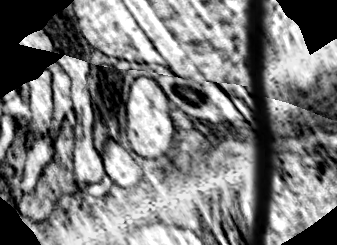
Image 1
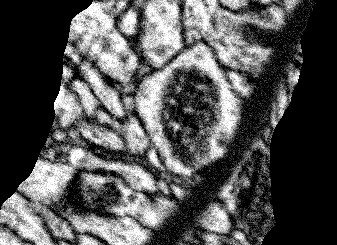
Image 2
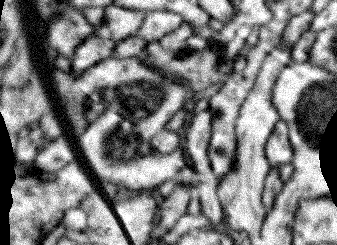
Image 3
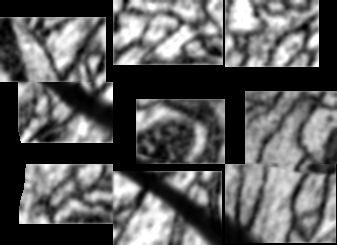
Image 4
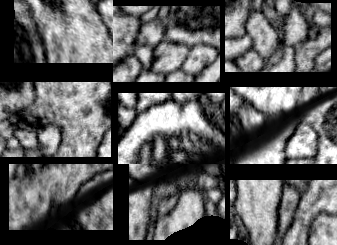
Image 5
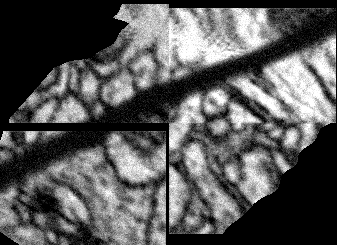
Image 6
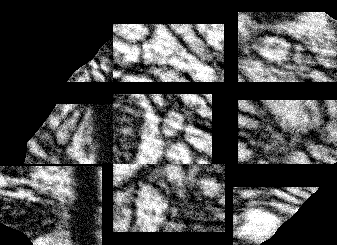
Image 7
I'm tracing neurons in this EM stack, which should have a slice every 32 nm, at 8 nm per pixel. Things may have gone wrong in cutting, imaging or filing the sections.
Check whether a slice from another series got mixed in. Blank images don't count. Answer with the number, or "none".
1

